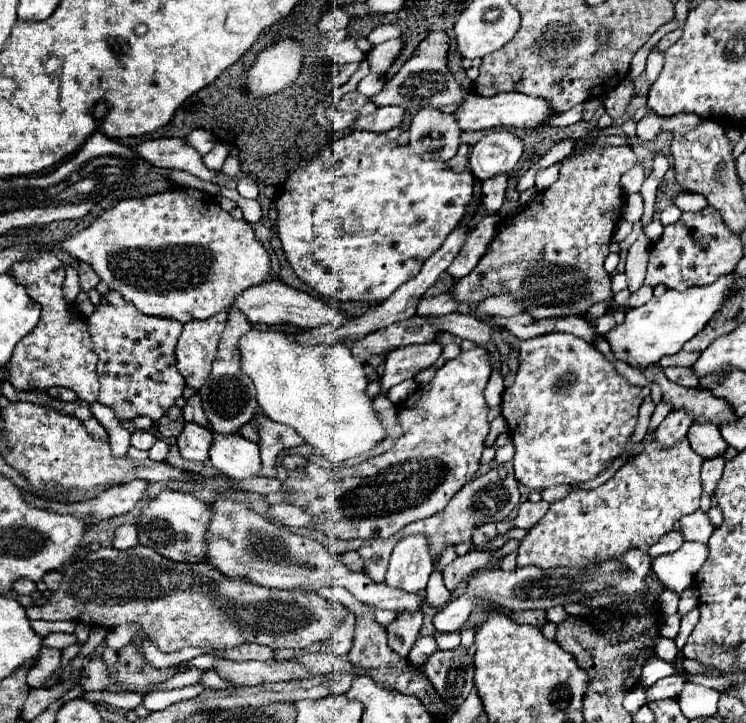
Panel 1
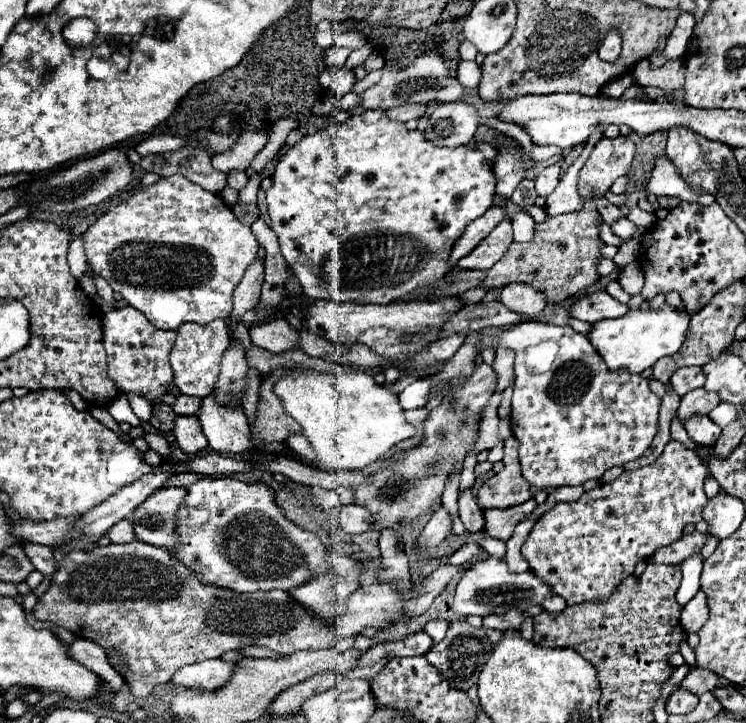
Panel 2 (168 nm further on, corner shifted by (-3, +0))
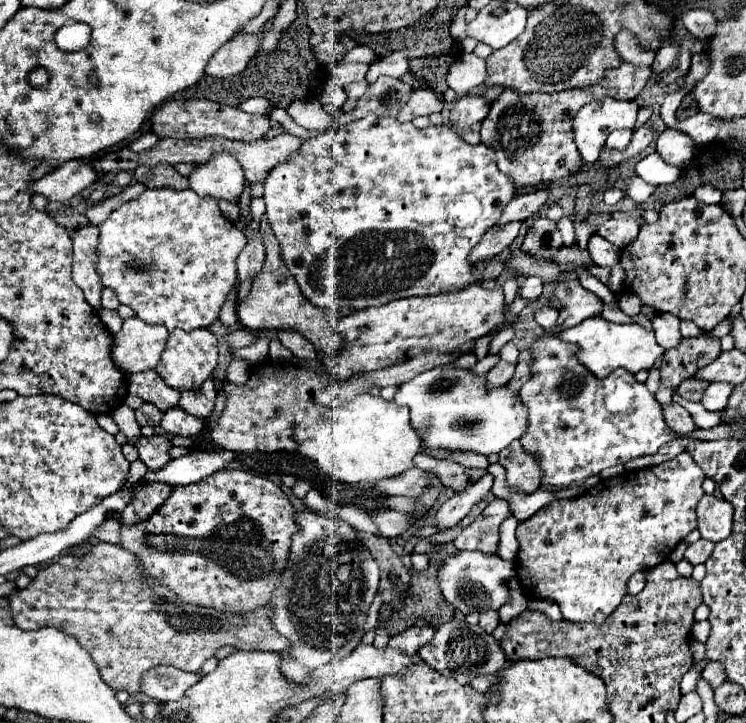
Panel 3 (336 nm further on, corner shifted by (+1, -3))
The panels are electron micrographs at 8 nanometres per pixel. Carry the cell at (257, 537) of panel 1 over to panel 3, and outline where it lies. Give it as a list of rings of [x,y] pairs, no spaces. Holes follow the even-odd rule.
[[[224,470],[212,474],[212,478],[204,478],[204,482],[176,486],[164,506],[160,506],[152,518],[146,518],[136,526],[122,524],[120,546],[136,554],[144,576],[172,588],[182,602],[220,612],[246,614],[270,602],[270,596],[288,560],[292,534],[298,532],[296,526],[294,508],[280,486],[246,470]]]

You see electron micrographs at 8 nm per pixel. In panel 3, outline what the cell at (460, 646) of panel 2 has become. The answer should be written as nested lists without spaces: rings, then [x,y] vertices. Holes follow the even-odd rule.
[[[456,620],[440,624],[436,628],[434,638],[428,644],[420,646],[418,654],[420,654],[420,658],[424,658],[424,662],[430,668],[438,670],[444,676],[454,678],[460,684],[468,684],[476,676],[492,674],[492,672],[500,670],[506,662],[506,654],[502,652],[500,644],[490,634],[480,630],[480,626],[470,626],[466,622],[456,622]]]

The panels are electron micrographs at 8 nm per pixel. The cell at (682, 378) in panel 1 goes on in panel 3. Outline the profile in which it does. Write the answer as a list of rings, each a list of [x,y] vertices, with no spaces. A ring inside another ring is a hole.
[[[688,378],[684,380],[676,392],[682,396],[682,398],[688,398],[688,400],[694,400],[694,402],[700,402],[704,390],[708,388],[708,382],[706,380],[698,380],[698,378]]]

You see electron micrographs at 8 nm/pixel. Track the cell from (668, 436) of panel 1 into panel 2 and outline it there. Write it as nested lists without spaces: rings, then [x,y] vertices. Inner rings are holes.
[[[694,389],[690,393],[686,393],[680,399],[680,407],[678,407],[678,419],[680,423],[686,423],[688,417],[694,415],[708,415],[716,405],[720,403],[716,393],[708,393],[704,389]]]

